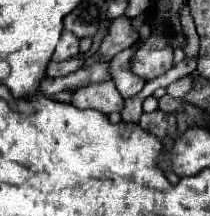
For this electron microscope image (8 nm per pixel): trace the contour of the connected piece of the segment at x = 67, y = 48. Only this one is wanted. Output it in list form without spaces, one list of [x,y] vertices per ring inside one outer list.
[[[63,32],[53,54],[53,62],[65,62],[69,58],[75,58],[77,54],[79,54],[79,38],[69,32]]]

